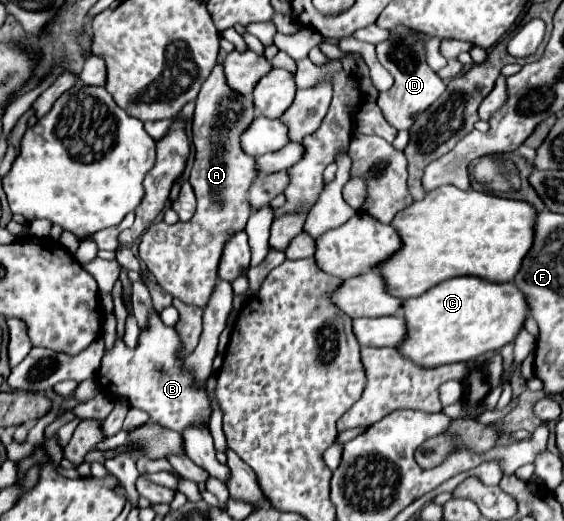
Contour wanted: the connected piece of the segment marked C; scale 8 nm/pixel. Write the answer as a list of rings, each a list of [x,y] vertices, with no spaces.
[[[456,277],[456,279],[450,279],[450,281],[442,281],[434,289],[428,289],[422,297],[406,299],[402,303],[402,309],[404,309],[404,321],[406,321],[406,341],[402,341],[402,345],[398,345],[396,349],[398,349],[398,353],[406,353],[406,357],[410,357],[410,361],[418,361],[418,365],[426,365],[426,367],[430,367],[430,365],[448,365],[450,361],[472,361],[472,359],[480,357],[486,351],[502,349],[506,343],[514,341],[514,337],[522,329],[522,323],[524,323],[526,313],[528,313],[524,297],[522,297],[522,293],[518,291],[518,287],[514,283],[488,283],[488,281],[478,279],[478,277]]]

